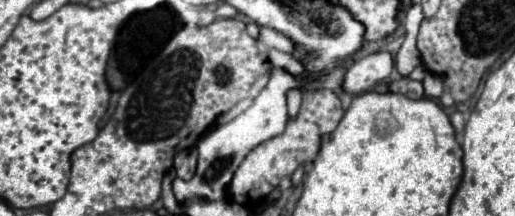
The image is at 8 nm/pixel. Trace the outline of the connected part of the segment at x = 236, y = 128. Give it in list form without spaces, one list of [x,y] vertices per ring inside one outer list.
[[[271,68],[269,72],[269,82],[267,86],[259,92],[259,96],[253,100],[253,104],[227,122],[221,128],[211,130],[203,140],[197,144],[199,150],[199,164],[197,164],[197,174],[189,182],[173,182],[173,192],[177,200],[187,200],[187,198],[197,198],[197,200],[223,200],[227,194],[227,186],[233,178],[233,172],[237,166],[243,162],[243,158],[261,142],[279,136],[285,126],[287,126],[287,92],[293,88],[303,88],[305,78],[293,76],[283,68]]]

